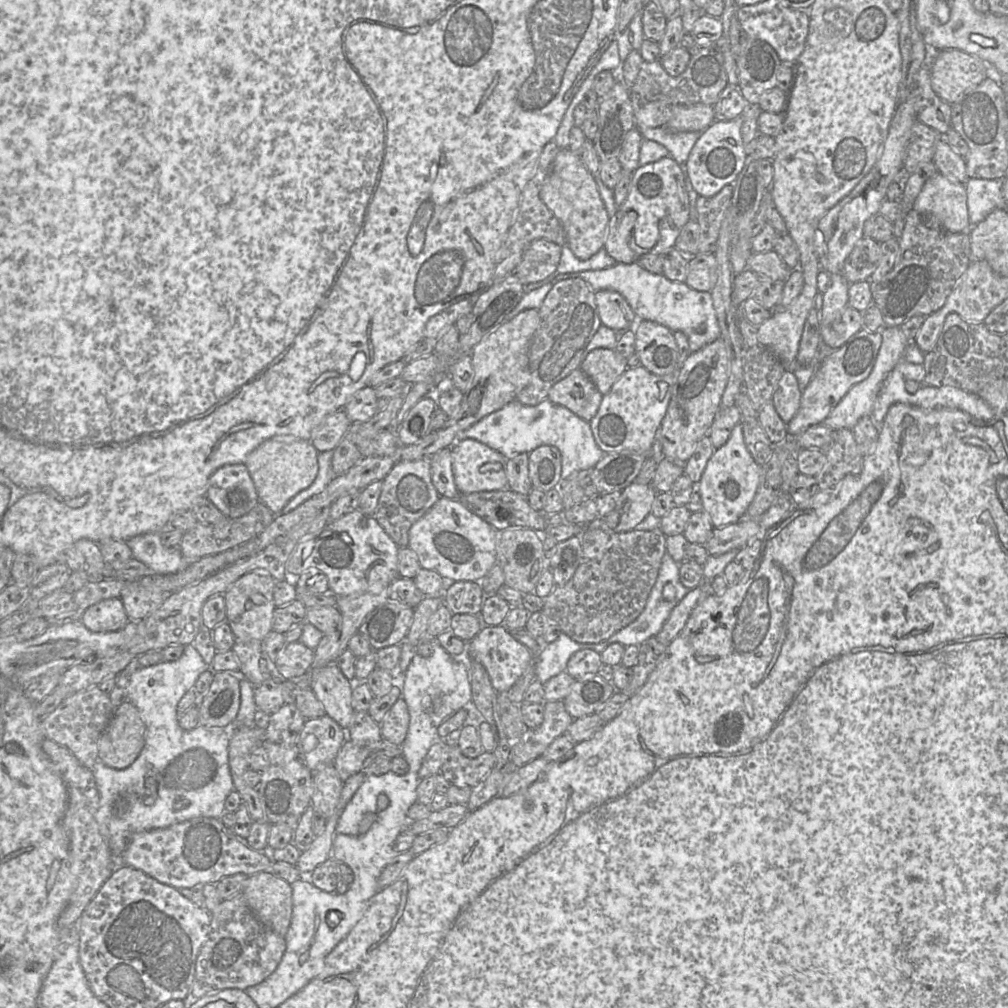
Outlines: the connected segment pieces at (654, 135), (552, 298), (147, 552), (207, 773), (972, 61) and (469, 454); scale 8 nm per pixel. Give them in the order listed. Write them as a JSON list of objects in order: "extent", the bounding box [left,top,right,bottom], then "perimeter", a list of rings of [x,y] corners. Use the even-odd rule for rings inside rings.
[{"extent":[637,124,702,165],"perimeter":[[[637,124],[644,139],[655,141],[663,145],[679,165],[685,164],[689,154],[702,132],[673,132],[666,127],[647,127]]]},{"extent":[515,278,602,406],"perimeter":[[[581,278],[556,283],[544,298],[538,313],[538,327],[528,351],[530,382],[518,392],[515,399],[527,406],[538,405],[548,398],[548,392],[554,384],[580,368],[584,351],[602,324],[595,292]]]},{"extent":[126,531,194,575],"perimeter":[[[160,531],[149,532],[128,539],[126,543],[132,552],[132,557],[144,563],[151,569],[153,574],[157,575],[174,574],[182,571],[189,564],[194,563],[188,562],[187,559],[180,552],[178,547],[165,547],[161,542],[160,533]]]},{"extent":[92,644,257,868],"perimeter":[[[192,644],[184,646],[181,657],[172,662],[160,662],[148,667],[138,667],[129,675],[128,698],[138,709],[146,726],[145,745],[138,758],[125,769],[115,769],[97,760],[92,767],[100,795],[96,821],[101,834],[106,838],[114,868],[124,865],[122,855],[128,841],[135,833],[152,829],[166,828],[176,823],[197,817],[219,818],[225,810],[225,800],[234,790],[229,767],[229,742],[233,730],[239,726],[254,726],[257,711],[255,685],[247,679],[240,680],[240,708],[235,722],[225,727],[198,725],[192,730],[183,730],[178,723],[177,705],[184,694],[194,685],[204,671],[211,669]]]},{"extent":[930,50,988,104],"perimeter":[[[942,50],[930,69],[933,91],[948,104],[988,77],[988,65],[963,51]]]},{"extent":[449,438,510,494],"perimeter":[[[471,438],[455,442],[449,448],[454,481],[460,494],[510,490],[507,459],[501,453]]]}]

